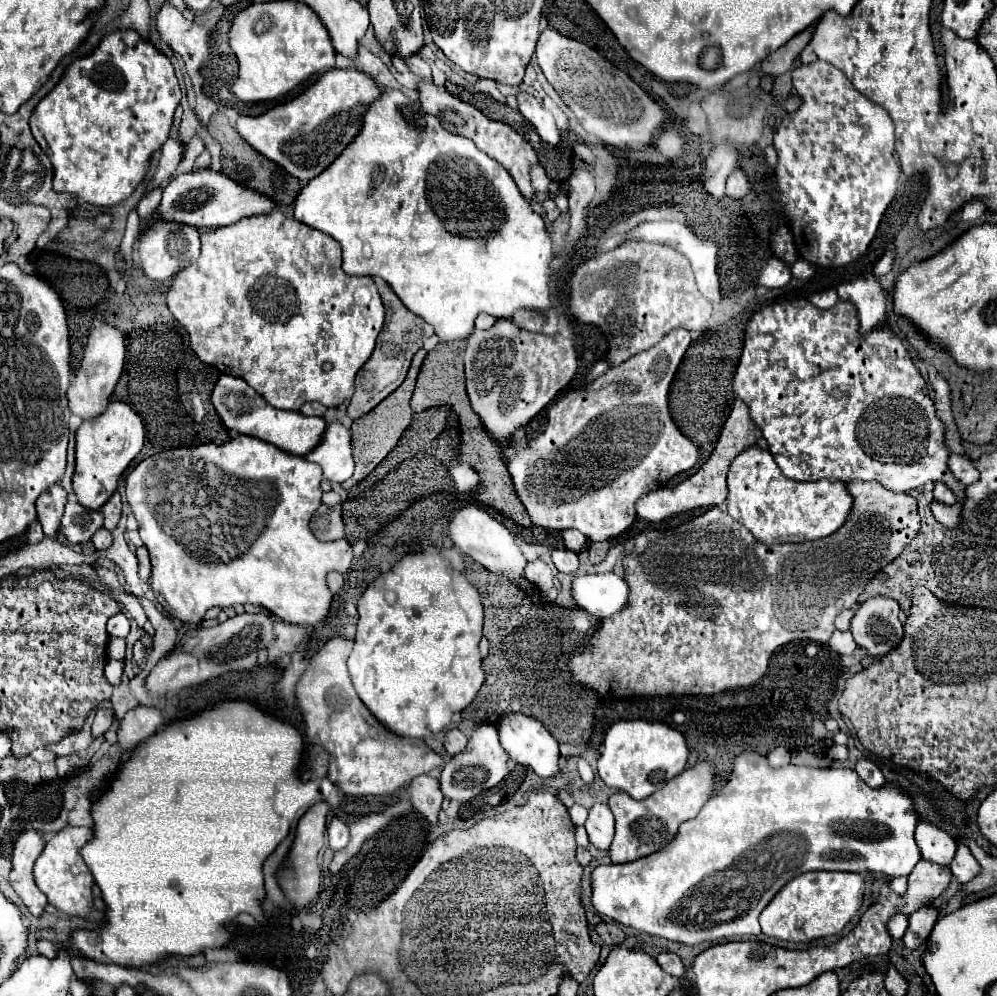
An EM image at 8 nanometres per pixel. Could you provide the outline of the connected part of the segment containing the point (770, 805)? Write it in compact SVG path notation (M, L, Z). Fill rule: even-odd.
M743 752L735 758L733 764L733 774L727 782L727 786L715 794L703 808L701 812L693 818L687 820L679 826L679 832L667 848L661 848L659 852L645 856L643 860L633 860L631 864L615 864L615 866L597 866L593 872L593 906L597 912L621 922L623 926L667 938L671 942L681 942L681 944L699 944L705 940L721 940L723 936L753 936L761 934L759 928L759 914L763 908L771 902L771 898L795 876L811 872L811 870L843 870L843 872L877 872L887 878L901 876L901 874L911 874L915 868L915 862L921 860L921 852L915 844L915 826L919 824L921 814L915 808L913 796L907 794L905 788L899 784L891 782L885 784L883 788L869 788L851 768L811 768L811 766L795 766L787 764L783 768L771 768L767 758L755 754L755 752Z

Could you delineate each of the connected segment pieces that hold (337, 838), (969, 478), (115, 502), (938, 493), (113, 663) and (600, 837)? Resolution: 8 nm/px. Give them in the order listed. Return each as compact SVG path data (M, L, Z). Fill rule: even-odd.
M331 818L331 822L327 824L327 838L329 838L329 848L333 848L333 850L345 848L349 842L347 824L343 824L339 818Z
M949 456L949 470L955 476L955 480L959 480L965 486L973 484L979 478L979 474L975 472L971 460L965 458L965 456Z
M115 492L109 500L107 500L107 504L101 508L101 514L105 516L105 528L111 532L111 530L115 530L117 528L117 524L119 524L119 516L121 516L121 500L119 500L119 492Z
M935 486L935 490L933 490L933 498L939 500L939 502L943 502L943 504L949 504L949 506L957 502L957 496L955 496L947 486Z
M107 658L107 664L105 664L105 676L107 676L107 680L109 680L113 686L119 684L121 672L123 672L123 662L121 662L121 660L113 660L113 658Z
M595 804L589 810L585 830L587 830L589 840L595 848L609 850L611 840L613 840L613 816L605 804ZM599 806L603 806L603 808L599 808Z

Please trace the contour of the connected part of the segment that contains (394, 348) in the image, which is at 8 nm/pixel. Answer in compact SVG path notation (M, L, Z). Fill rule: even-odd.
M375 276L373 278L377 288L379 288L379 294L383 298L383 304L385 304L385 326L377 338L377 346L375 346L375 352L371 354L371 358L367 360L367 364L357 372L357 378L355 378L355 394L351 398L351 404L347 408L347 416L351 420L371 412L381 400L385 400L391 392L395 392L401 382L405 380L405 374L409 370L409 364L411 364L411 358L413 354L423 346L423 342L433 336L433 328L419 316L415 316L413 312L409 312L403 302L395 296L395 292L389 288L389 284Z

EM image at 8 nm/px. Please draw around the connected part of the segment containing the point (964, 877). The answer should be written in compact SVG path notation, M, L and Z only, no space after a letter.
M957 846L957 852L955 852L955 858L950 864L950 870L959 882L969 882L979 874L981 868L979 868L977 860L973 858L973 854L967 846Z

